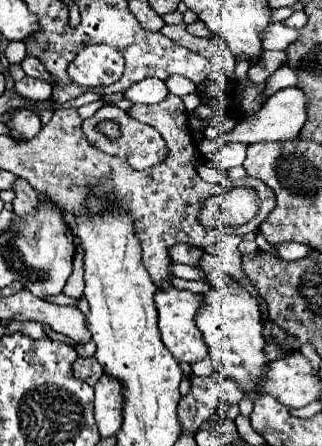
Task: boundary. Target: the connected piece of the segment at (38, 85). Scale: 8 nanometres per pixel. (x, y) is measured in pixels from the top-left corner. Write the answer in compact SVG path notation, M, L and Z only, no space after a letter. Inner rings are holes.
M24 77L22 81L16 83L16 91L18 91L18 95L22 95L22 97L26 97L26 99L44 101L44 99L50 99L52 87L50 87L50 83L42 81L42 79Z

